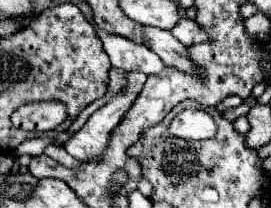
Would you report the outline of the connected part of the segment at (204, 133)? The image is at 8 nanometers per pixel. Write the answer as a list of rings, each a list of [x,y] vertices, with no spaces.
[[[186,109],[171,122],[171,136],[185,140],[205,140],[217,134],[215,120],[202,110]]]

